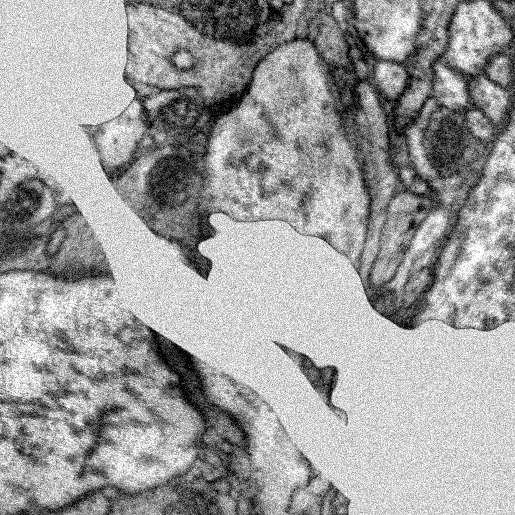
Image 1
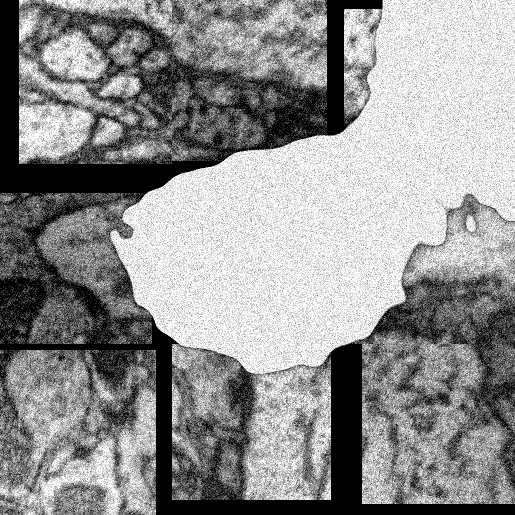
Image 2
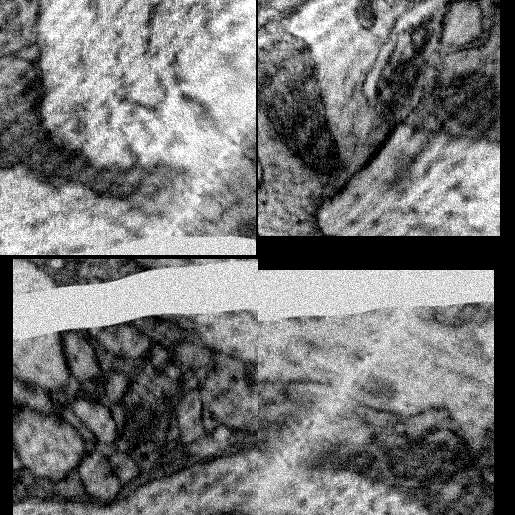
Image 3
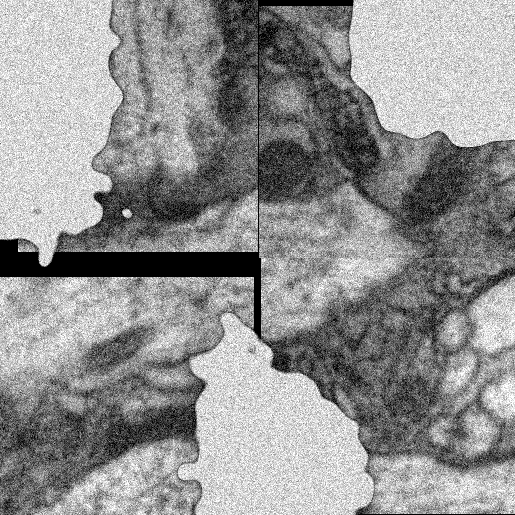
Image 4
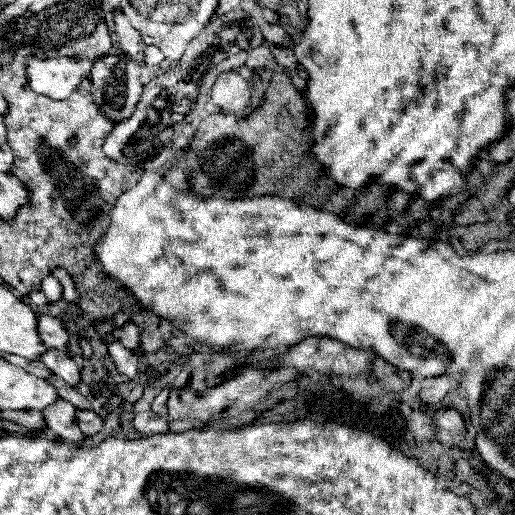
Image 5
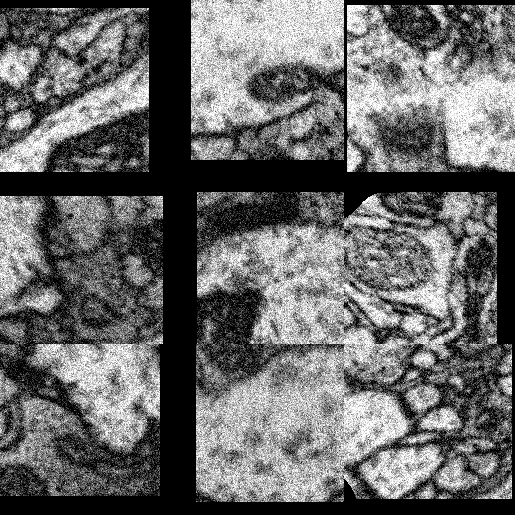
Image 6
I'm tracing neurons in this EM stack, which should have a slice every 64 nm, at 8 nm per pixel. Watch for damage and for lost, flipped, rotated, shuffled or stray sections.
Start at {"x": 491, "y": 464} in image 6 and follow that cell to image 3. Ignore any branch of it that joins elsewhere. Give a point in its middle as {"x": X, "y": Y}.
{"x": 126, "y": 470}

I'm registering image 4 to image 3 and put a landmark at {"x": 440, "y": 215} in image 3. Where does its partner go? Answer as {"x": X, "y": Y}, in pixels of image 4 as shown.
{"x": 313, "y": 258}

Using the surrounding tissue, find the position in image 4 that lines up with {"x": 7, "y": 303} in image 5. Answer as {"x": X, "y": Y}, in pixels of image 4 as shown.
{"x": 497, "y": 295}

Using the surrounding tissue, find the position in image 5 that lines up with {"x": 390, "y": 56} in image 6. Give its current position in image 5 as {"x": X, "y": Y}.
{"x": 78, "y": 129}

